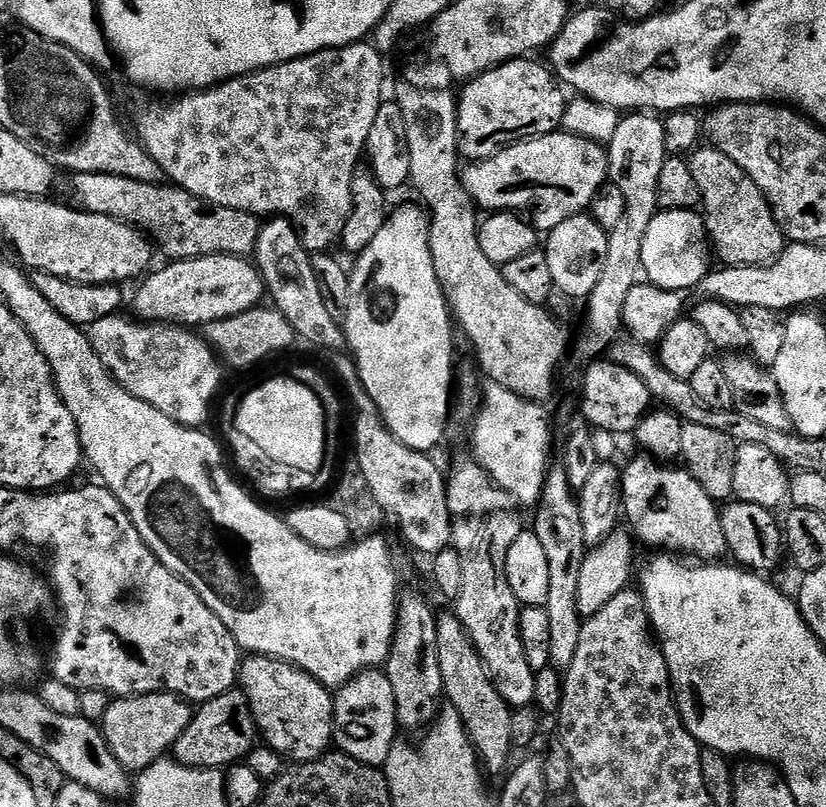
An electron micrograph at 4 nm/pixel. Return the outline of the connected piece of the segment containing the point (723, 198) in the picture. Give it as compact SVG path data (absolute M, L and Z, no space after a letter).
M700 146L695 149L687 157L688 165L690 166L690 174L694 174L694 182L698 182L698 186L700 187L700 199L702 201L702 212L706 217L706 223L708 226L708 234L710 237L711 247L714 249L715 255L716 252L720 255L719 263L724 266L758 266L759 264L771 264L773 260L777 260L780 257L780 253L784 251L786 247L786 237L784 231L780 229L780 223L774 218L774 214L772 213L772 207L768 205L768 198L761 192L760 187L754 183L753 180L749 176L747 176L739 166L734 163L734 161L726 155L725 152L720 151L719 148L715 146L707 146L708 148L704 148L705 146Z

